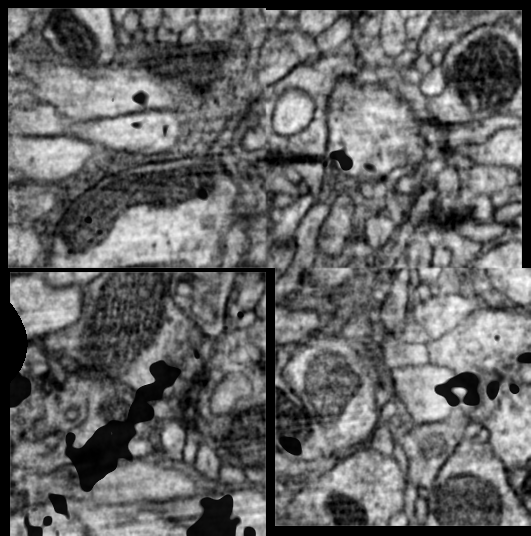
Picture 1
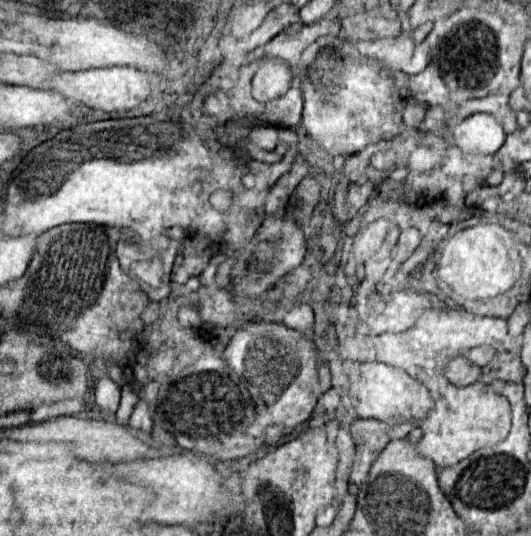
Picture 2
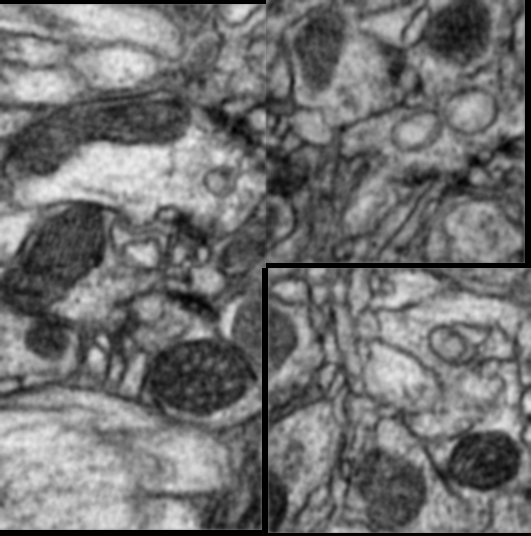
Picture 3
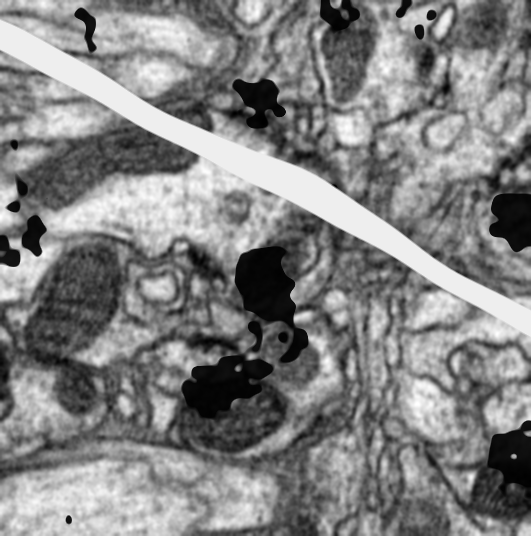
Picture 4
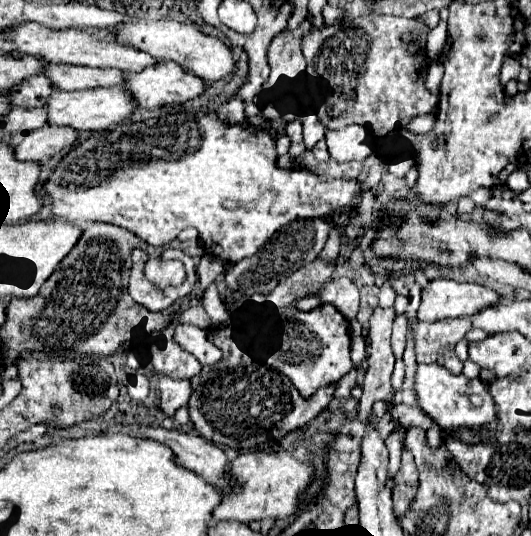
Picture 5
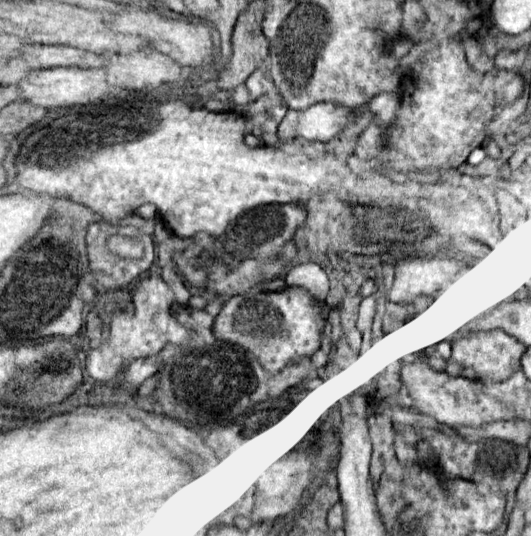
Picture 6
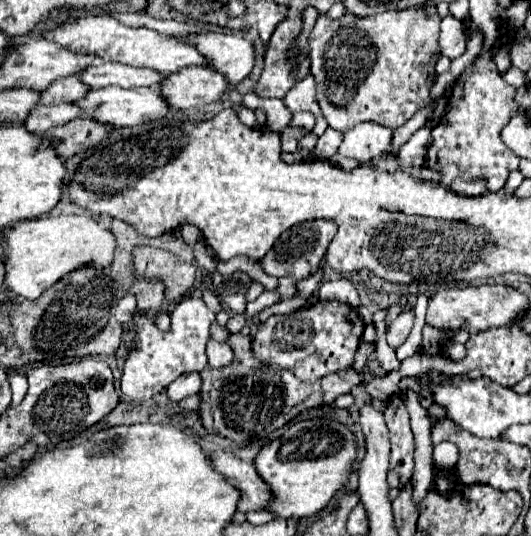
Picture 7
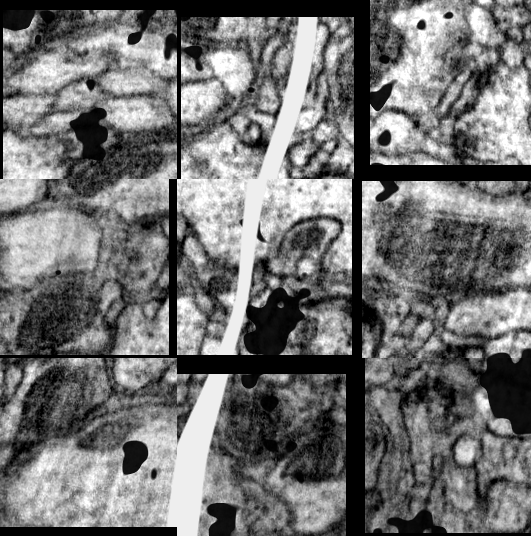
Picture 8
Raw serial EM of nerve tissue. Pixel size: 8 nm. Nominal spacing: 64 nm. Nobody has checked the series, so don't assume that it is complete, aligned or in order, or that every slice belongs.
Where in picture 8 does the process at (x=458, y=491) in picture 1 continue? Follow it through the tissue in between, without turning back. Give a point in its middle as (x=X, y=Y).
(x=510, y=504)

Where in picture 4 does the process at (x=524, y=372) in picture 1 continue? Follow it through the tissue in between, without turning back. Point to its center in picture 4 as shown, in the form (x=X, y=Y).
(x=457, y=360)

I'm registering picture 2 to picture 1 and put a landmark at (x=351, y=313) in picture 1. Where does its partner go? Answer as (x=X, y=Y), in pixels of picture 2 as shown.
(x=295, y=303)

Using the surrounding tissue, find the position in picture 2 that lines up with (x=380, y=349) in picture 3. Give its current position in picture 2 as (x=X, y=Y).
(x=385, y=371)

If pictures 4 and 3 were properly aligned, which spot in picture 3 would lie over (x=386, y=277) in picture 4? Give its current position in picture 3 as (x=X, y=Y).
(x=360, y=252)

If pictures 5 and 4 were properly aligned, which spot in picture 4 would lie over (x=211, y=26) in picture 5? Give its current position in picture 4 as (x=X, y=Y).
(x=216, y=16)

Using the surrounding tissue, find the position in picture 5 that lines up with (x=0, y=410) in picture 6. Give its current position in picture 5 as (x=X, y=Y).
(x=36, y=428)

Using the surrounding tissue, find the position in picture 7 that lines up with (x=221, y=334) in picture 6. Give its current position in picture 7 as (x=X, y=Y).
(x=258, y=355)

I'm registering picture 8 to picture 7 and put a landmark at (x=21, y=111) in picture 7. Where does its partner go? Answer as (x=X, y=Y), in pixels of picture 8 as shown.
(x=15, y=119)

